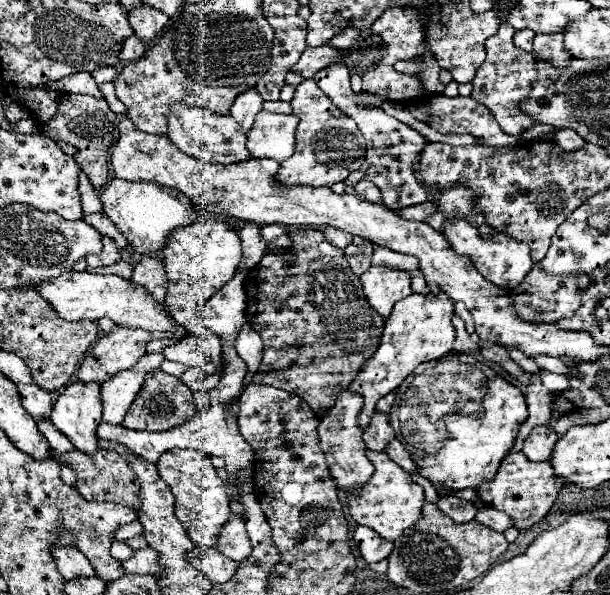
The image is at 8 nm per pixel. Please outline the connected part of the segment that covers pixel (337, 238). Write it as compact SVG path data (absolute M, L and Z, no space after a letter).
M325 228L325 236L327 236L327 240L333 244L333 246L337 246L337 248L347 248L349 244L351 244L351 240L353 240L353 236L351 234L347 234L347 232L341 232L341 230L337 230L337 228Z

